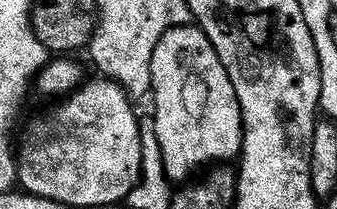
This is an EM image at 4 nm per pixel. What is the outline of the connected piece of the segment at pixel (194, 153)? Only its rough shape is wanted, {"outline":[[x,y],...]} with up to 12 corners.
{"outline":[[197,25],[152,50],[163,171],[237,160],[236,89]]}

